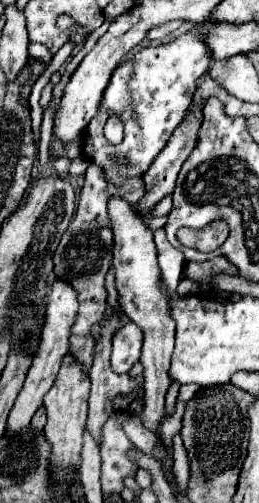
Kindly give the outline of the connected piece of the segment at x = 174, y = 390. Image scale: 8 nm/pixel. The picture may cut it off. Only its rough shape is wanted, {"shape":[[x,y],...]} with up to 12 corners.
{"shape":[[176,380],[166,394],[166,412],[174,414],[174,402],[178,396],[180,382]]}

